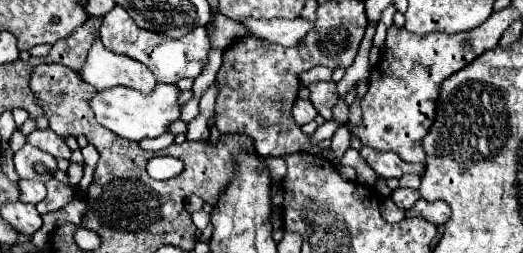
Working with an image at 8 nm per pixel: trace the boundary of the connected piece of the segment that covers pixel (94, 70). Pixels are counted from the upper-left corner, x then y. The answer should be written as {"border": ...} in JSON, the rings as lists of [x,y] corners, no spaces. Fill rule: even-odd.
{"border":[[[96,38],[96,42],[92,44],[88,58],[80,70],[80,76],[96,90],[128,86],[140,90],[142,94],[150,94],[156,88],[156,80],[144,64],[106,50],[100,38]]]}

